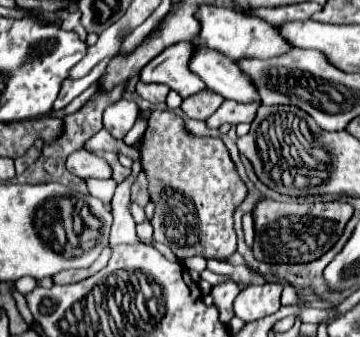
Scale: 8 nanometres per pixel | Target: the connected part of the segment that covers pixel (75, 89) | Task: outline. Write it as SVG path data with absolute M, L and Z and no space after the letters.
M104 59L102 63L98 63L86 77L82 77L82 79L64 79L62 81L62 91L58 93L58 99L54 101L54 109L62 109L62 107L66 107L72 99L76 99L82 91L86 91L94 81L98 81L98 77L102 75L102 71L106 69L106 63L108 63L110 59Z

